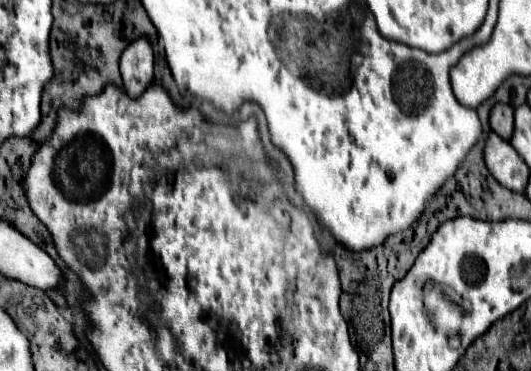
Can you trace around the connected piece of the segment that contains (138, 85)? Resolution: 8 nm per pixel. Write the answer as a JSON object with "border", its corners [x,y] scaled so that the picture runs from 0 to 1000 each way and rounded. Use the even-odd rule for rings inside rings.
{"border":[[[277,100],[258,105],[247,116],[224,164],[232,235],[247,267],[258,267],[269,256],[269,245],[288,218],[288,137]]]}

